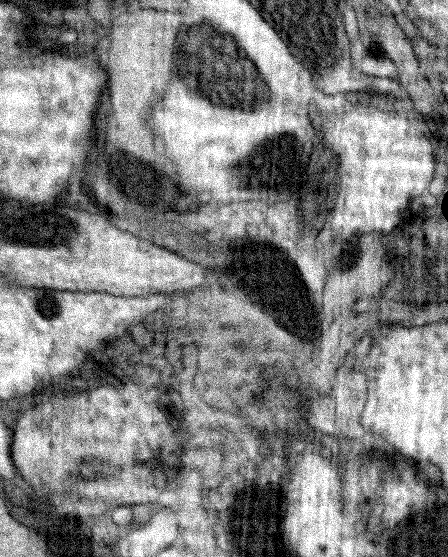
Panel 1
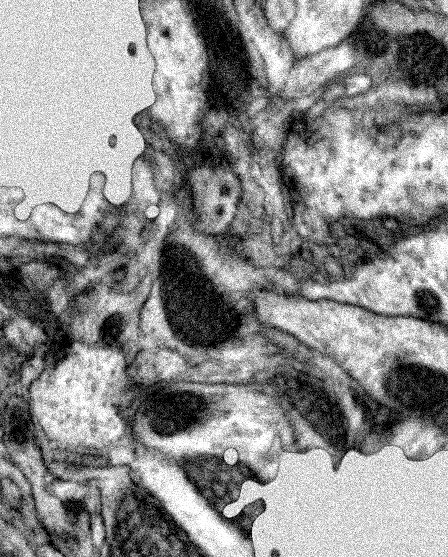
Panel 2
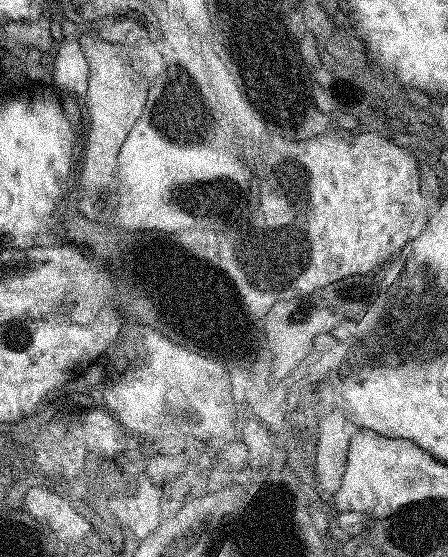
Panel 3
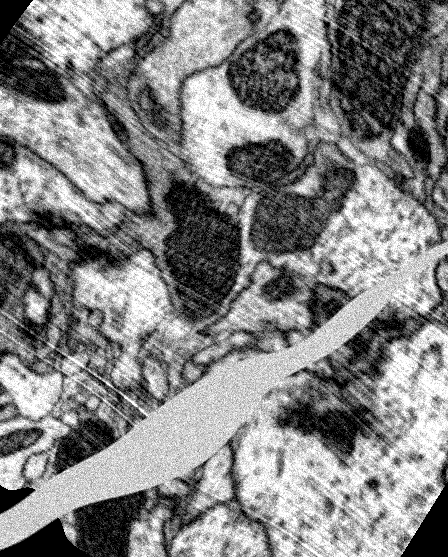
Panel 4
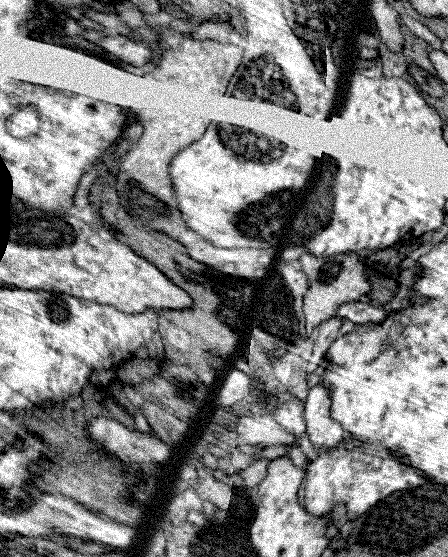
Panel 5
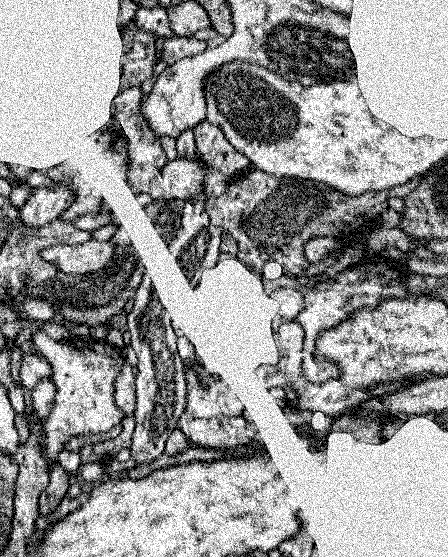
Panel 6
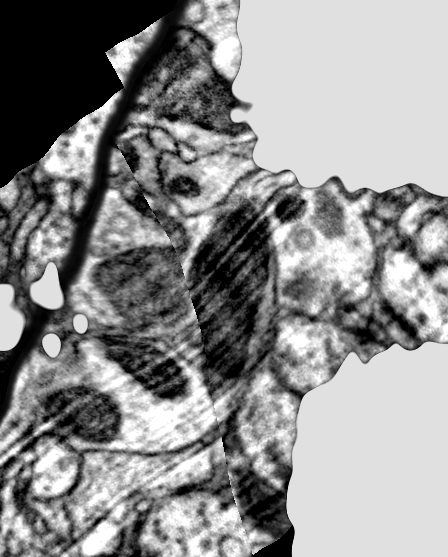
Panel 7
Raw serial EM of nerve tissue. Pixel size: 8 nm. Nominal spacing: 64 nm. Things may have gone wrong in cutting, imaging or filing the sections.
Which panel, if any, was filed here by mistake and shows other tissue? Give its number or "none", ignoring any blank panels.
6

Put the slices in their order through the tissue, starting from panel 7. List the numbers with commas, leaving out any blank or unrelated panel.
7, 3, 4, 5, 1, 2

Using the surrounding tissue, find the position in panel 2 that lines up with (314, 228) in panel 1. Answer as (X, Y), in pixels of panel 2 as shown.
(143, 355)

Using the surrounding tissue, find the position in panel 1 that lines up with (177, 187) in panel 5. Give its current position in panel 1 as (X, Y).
(159, 147)

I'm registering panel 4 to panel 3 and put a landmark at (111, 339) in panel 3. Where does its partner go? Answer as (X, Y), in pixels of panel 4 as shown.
(102, 224)

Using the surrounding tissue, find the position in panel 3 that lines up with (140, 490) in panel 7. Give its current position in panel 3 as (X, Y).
(90, 127)

